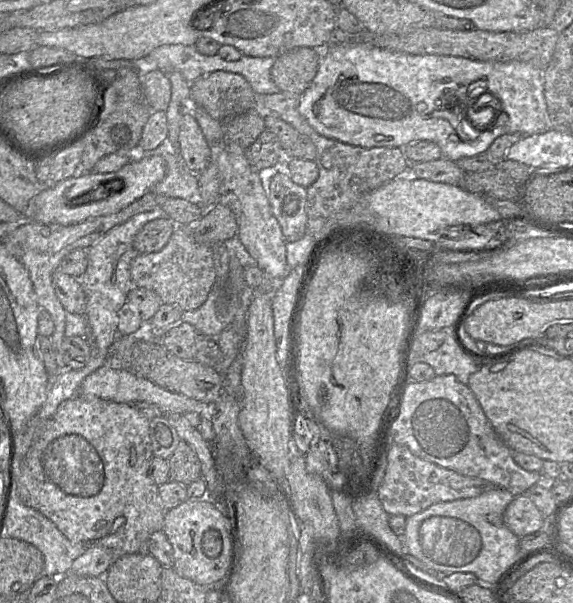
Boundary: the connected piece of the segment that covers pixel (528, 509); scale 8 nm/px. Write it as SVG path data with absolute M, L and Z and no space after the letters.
M527 493L514 497L503 513L504 524L519 538L544 526L544 516Z

